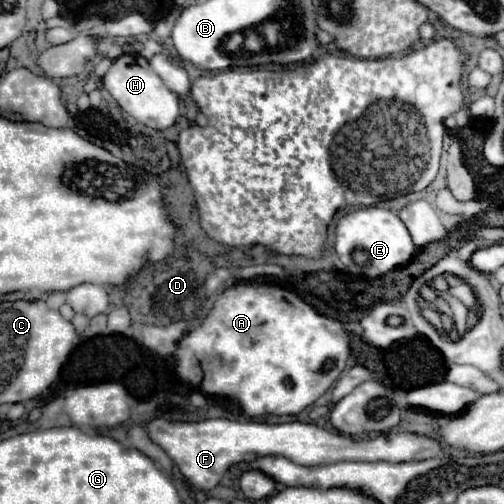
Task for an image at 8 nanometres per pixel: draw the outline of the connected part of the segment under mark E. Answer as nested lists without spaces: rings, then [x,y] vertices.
[[[363,207],[343,215],[335,225],[335,251],[341,263],[353,275],[379,277],[389,273],[391,269],[405,265],[415,255],[415,245],[403,221],[381,207]]]

